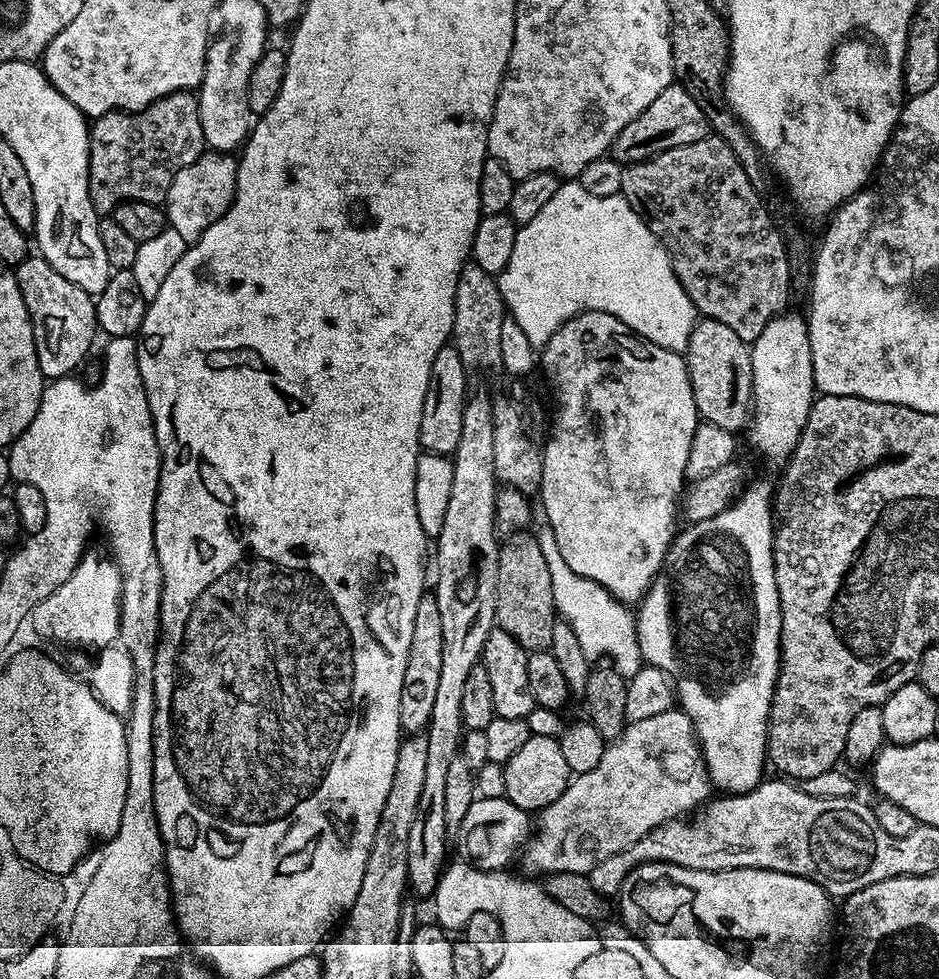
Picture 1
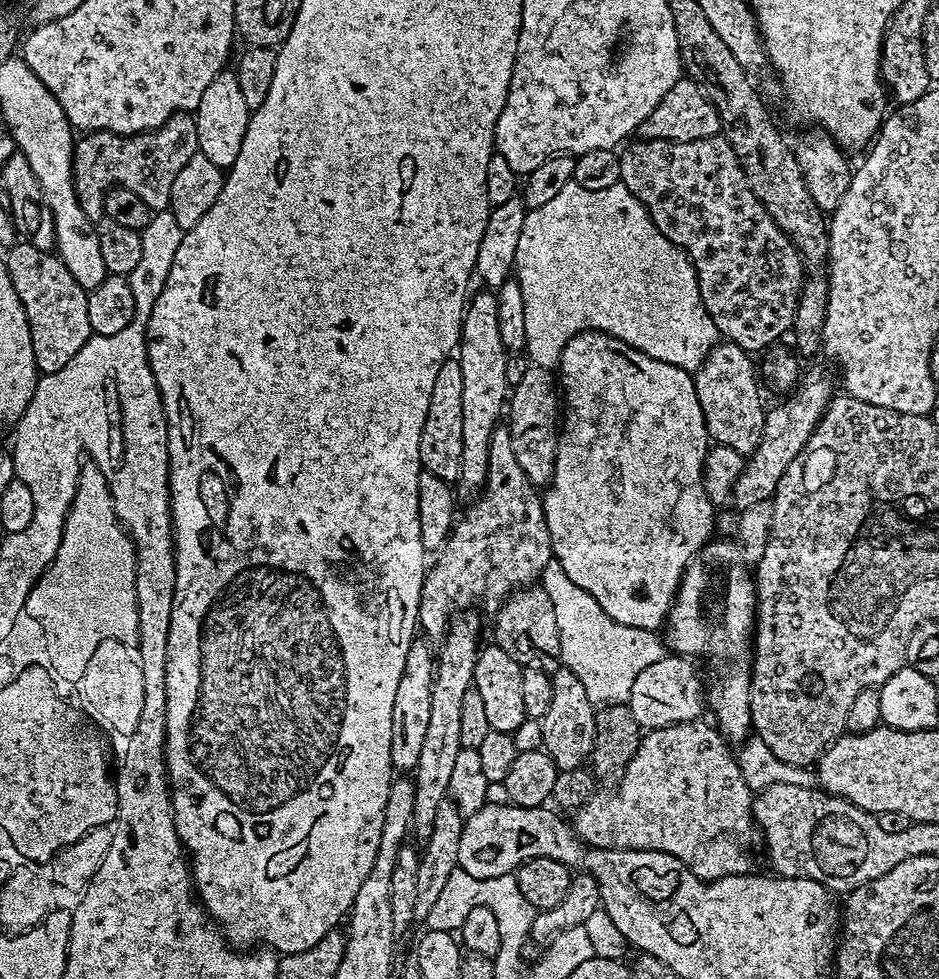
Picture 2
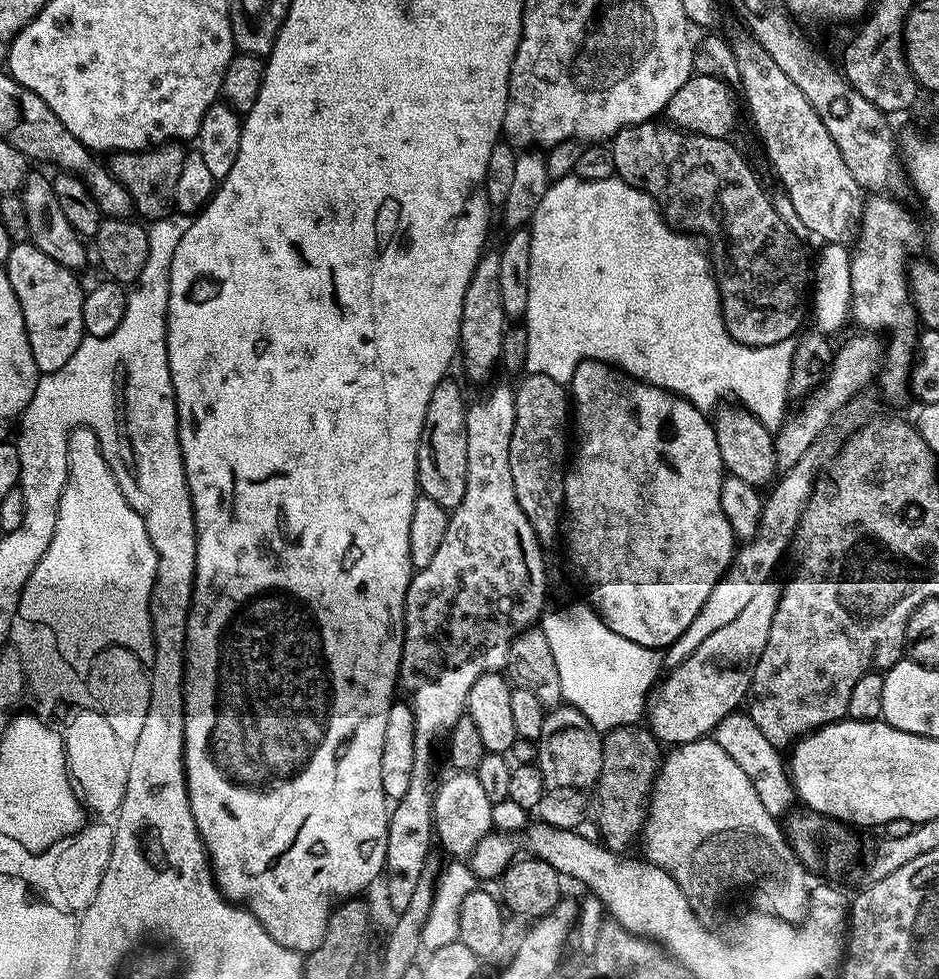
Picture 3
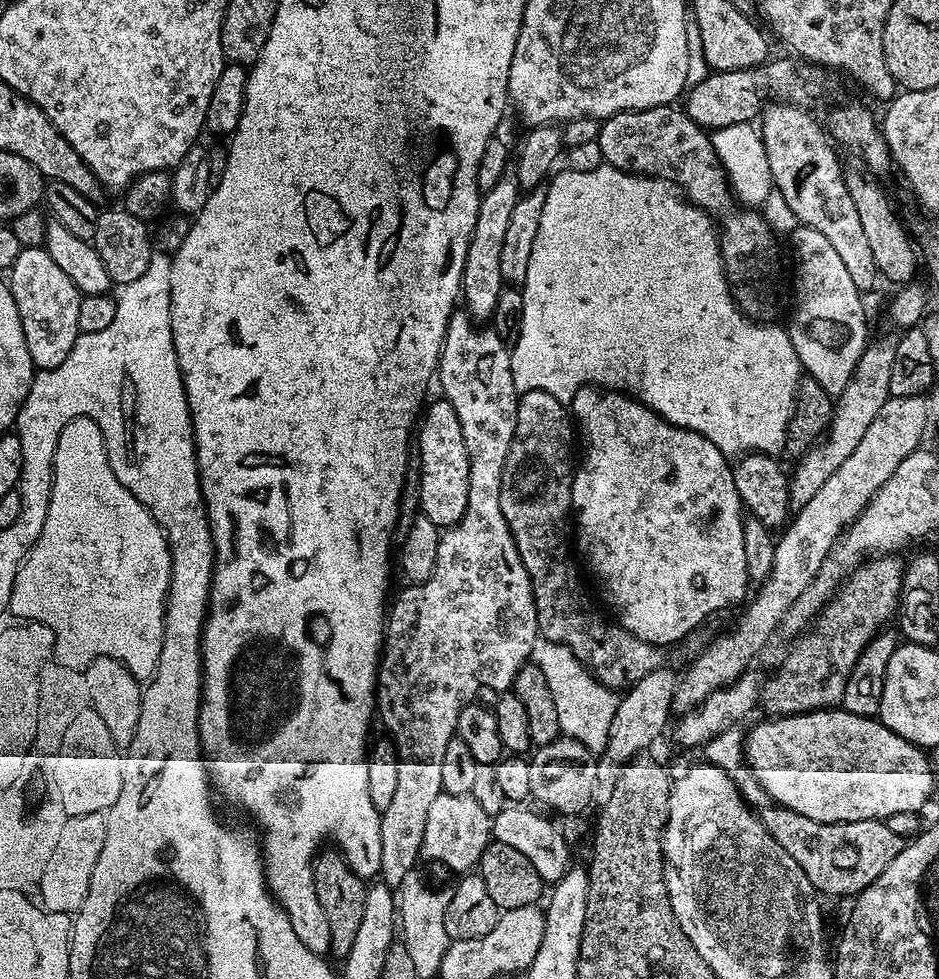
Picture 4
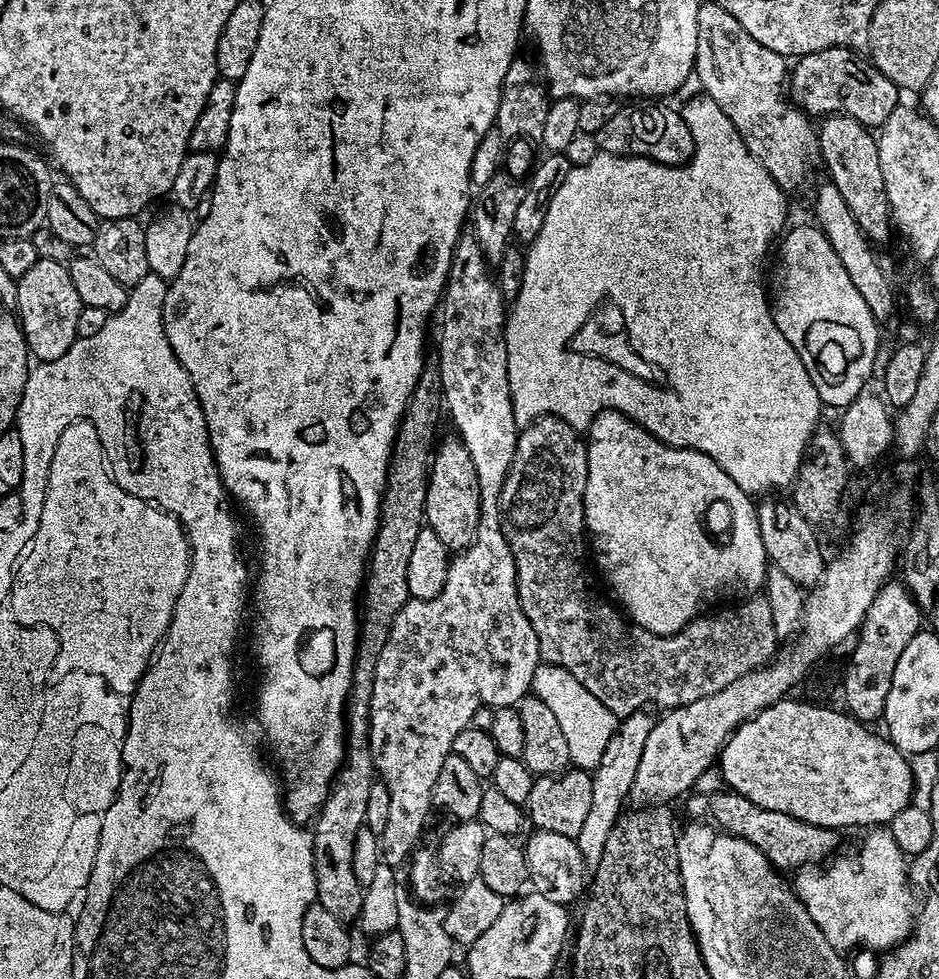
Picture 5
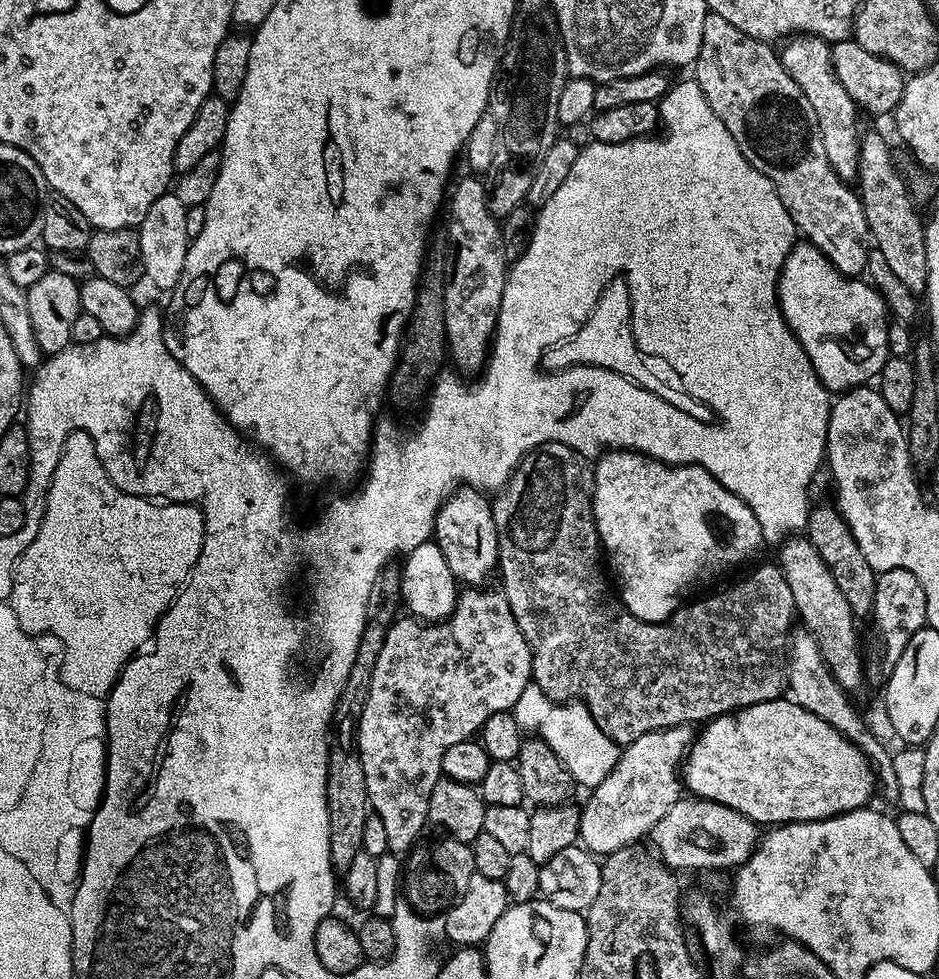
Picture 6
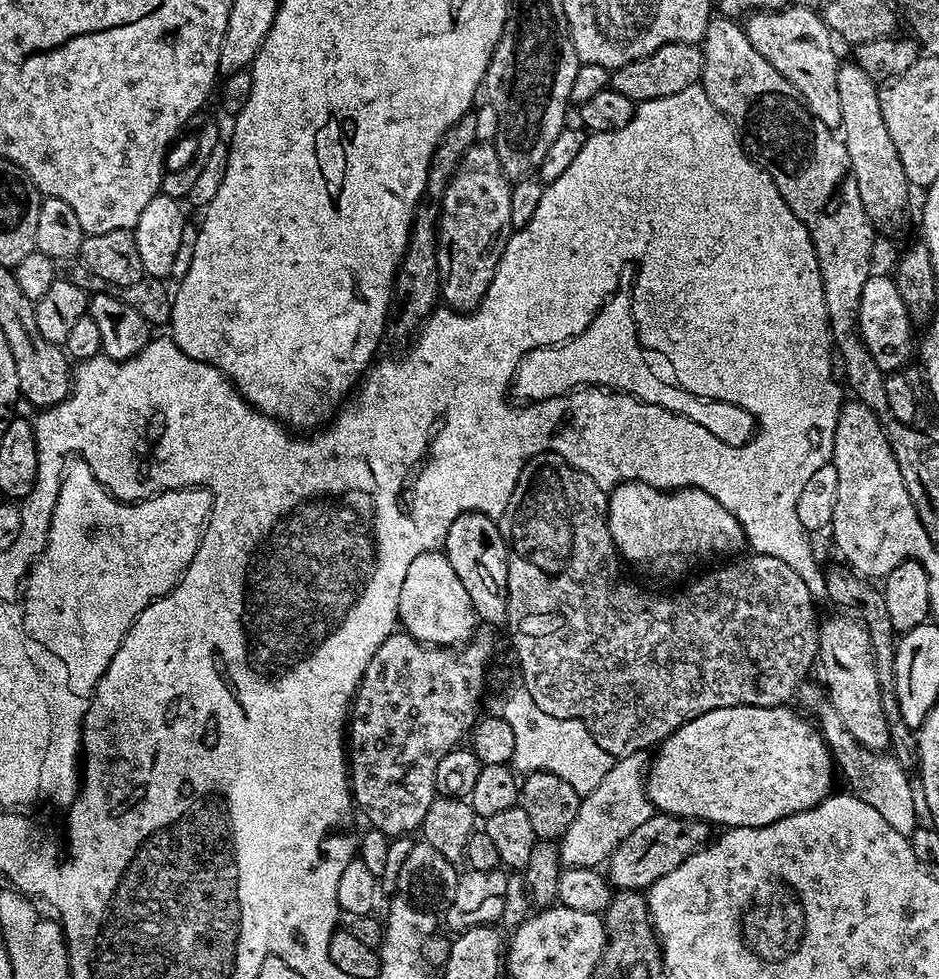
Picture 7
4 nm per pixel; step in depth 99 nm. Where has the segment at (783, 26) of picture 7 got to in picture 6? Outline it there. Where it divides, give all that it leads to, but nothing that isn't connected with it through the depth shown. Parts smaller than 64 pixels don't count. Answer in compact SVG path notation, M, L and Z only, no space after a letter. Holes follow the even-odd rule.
M803 34L791 37L779 49L778 55L786 74L798 82L802 94L810 98L810 107L814 109L814 118L818 118L818 130L822 133L822 147L826 149L826 158L834 166L834 174L849 182L855 181L859 174L859 148L862 135L860 116L854 98L846 94L846 88L834 74L832 50L829 41L816 36ZM788 44L788 45L787 45ZM860 115L860 116L859 116Z

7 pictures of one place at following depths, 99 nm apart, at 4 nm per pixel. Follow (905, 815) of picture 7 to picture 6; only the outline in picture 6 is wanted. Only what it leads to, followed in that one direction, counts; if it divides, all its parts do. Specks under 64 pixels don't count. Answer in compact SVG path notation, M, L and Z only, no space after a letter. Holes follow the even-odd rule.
M803 626L793 627L788 634L788 687L786 692L793 702L802 706L802 710L810 710L810 714L818 714L822 722L830 722L830 726L834 726L838 734L842 734L850 742L858 745L872 764L882 788L890 794L896 792L894 766L892 765L893 753L884 749L883 742L868 729L868 724L860 717L859 710L848 701L849 693L835 680L834 674L828 669L814 634Z

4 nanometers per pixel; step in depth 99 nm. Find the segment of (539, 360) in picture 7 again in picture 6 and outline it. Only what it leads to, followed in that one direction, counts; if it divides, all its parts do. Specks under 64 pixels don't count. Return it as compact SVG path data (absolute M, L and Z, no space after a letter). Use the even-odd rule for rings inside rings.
M623 275L616 276L602 290L598 302L590 310L580 329L573 336L561 340L559 344L544 349L542 364L549 372L560 372L564 368L570 368L573 364L585 364L591 368L605 368L614 374L622 374L627 380L632 380L640 388L650 390L659 400L665 400L670 406L678 406L682 414L690 418L711 421L714 413L707 404L696 400L683 388L675 383L667 384L660 380L660 376L644 364L645 357L636 347L636 339L632 333L632 307L630 306L630 290L628 281Z

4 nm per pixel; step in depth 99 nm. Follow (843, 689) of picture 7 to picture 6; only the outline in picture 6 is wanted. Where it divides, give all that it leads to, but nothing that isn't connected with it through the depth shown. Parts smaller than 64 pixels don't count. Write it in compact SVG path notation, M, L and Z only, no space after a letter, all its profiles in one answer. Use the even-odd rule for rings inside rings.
M787 537L778 551L780 552L776 560L783 571L787 585L790 586L799 621L814 634L819 649L822 650L823 660L834 674L835 680L845 691L854 692L864 684L864 667L863 651L856 630L858 622L852 607L842 594L842 590L838 589L838 584L821 555L807 537Z

